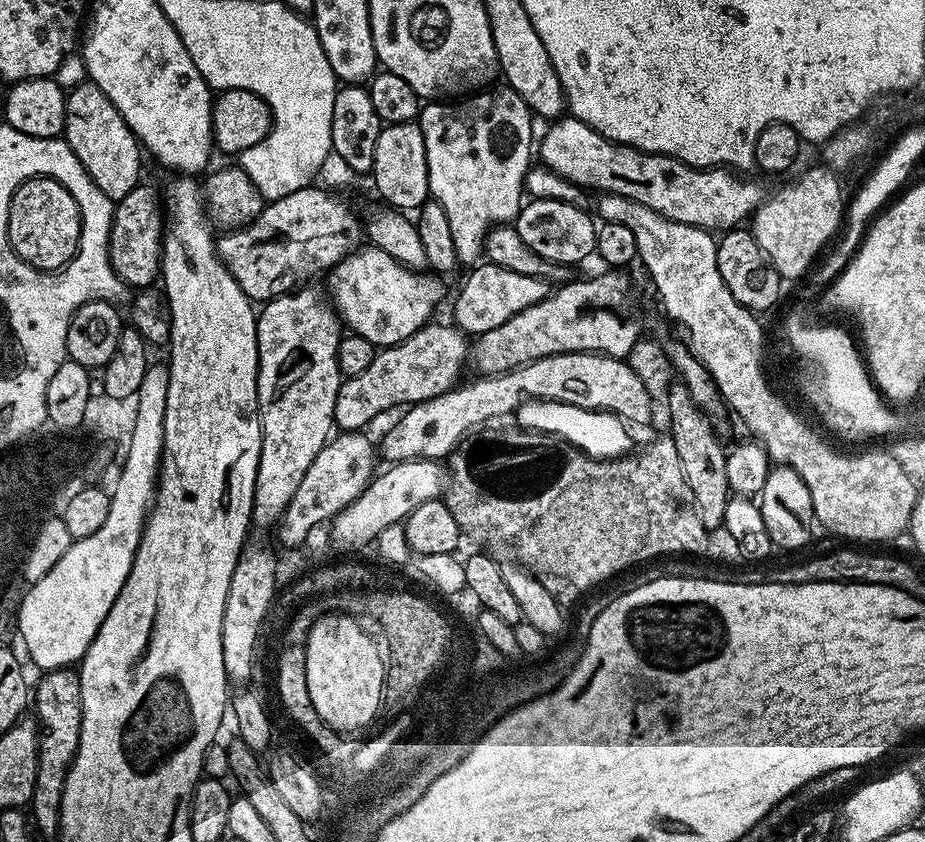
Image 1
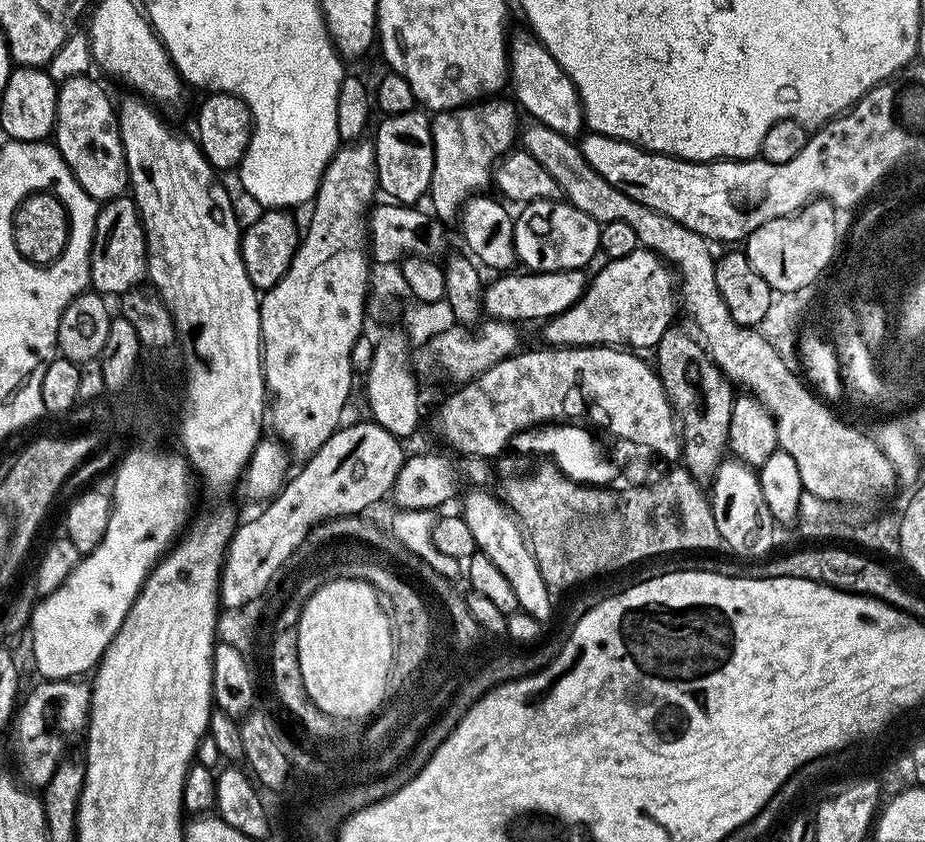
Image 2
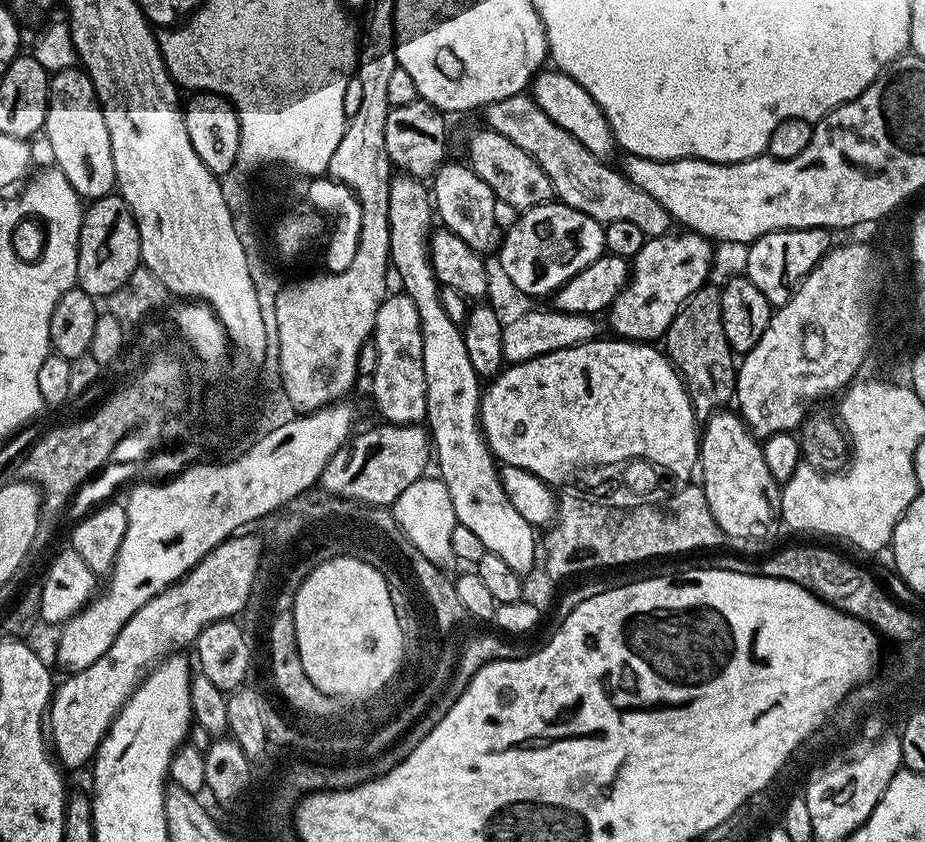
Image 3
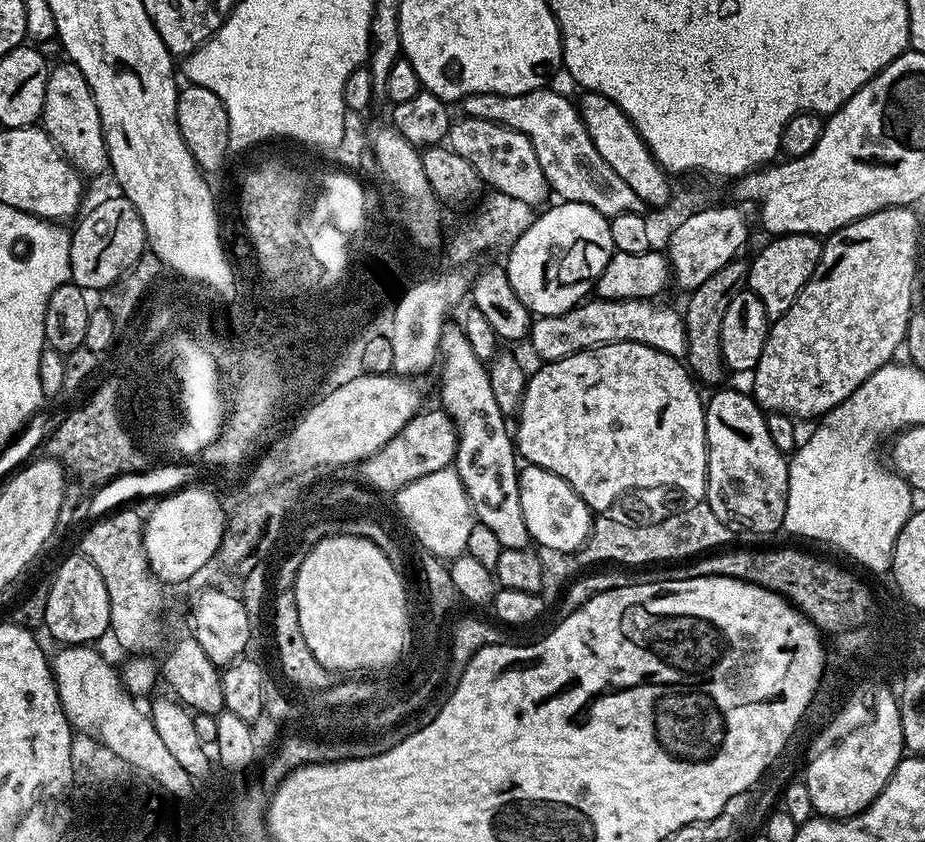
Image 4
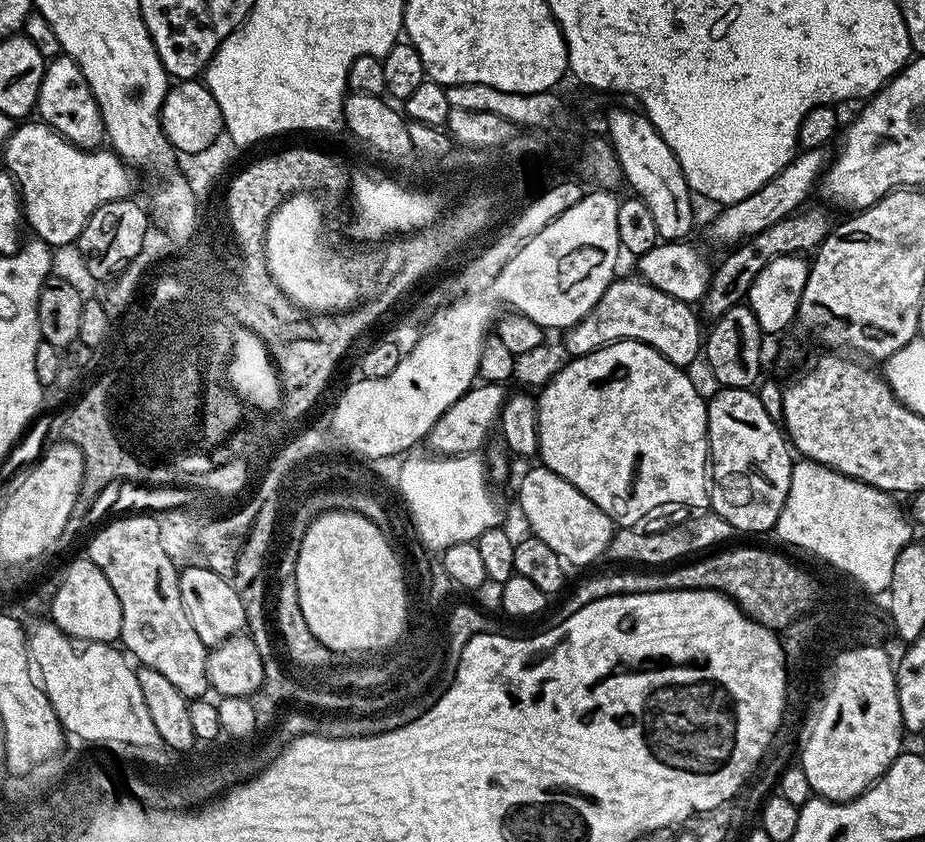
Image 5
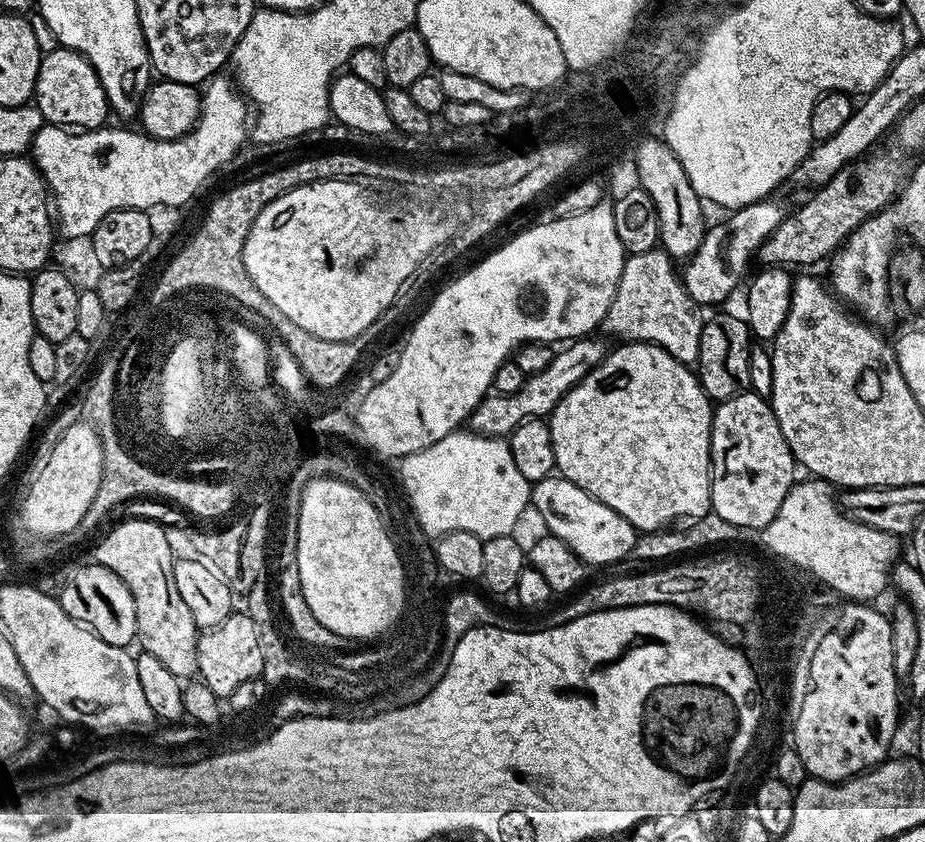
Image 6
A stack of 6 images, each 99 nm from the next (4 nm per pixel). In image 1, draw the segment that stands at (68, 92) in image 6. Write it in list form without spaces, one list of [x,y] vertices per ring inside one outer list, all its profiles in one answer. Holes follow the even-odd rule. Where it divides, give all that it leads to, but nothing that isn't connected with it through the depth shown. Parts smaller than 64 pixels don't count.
[[[85,82],[77,85],[65,95],[62,136],[68,141],[70,150],[74,150],[74,154],[78,154],[78,162],[82,162],[86,174],[90,174],[90,178],[94,178],[94,186],[98,186],[98,190],[102,190],[102,194],[106,194],[113,202],[126,198],[126,194],[130,194],[130,190],[134,190],[137,184],[141,183],[140,152],[142,156],[142,145],[130,130],[128,123],[122,118],[122,114],[118,114],[114,102],[110,102],[110,98],[106,98],[106,94],[102,94],[98,85]]]

